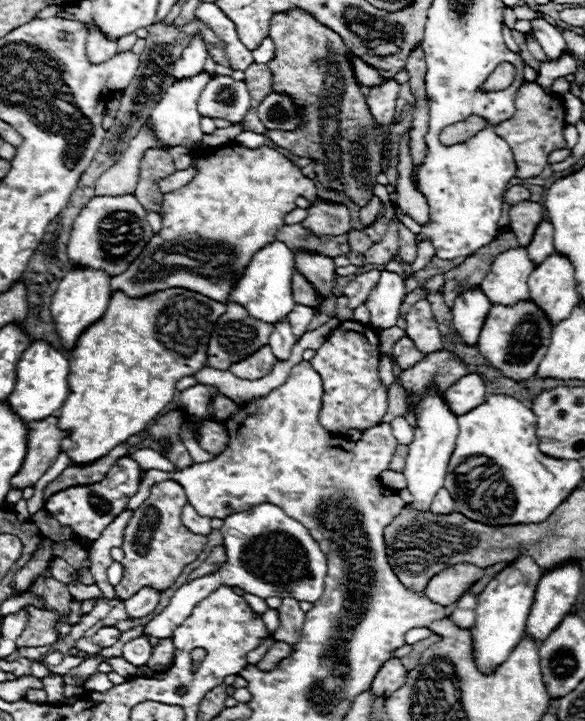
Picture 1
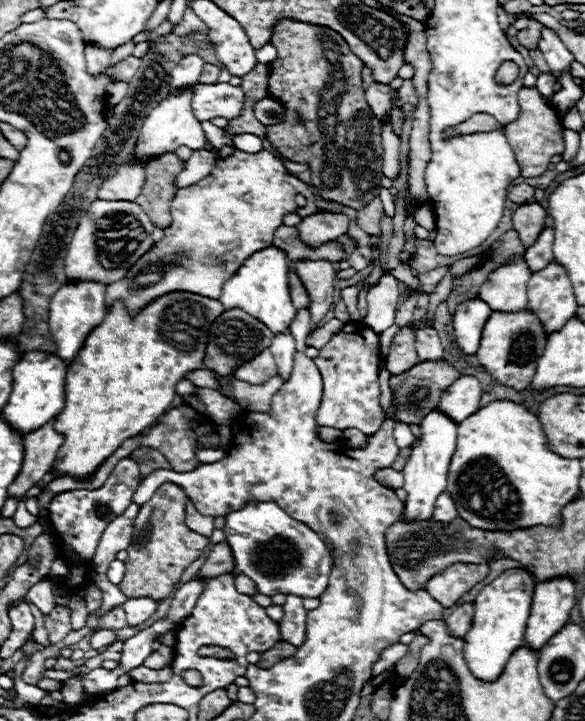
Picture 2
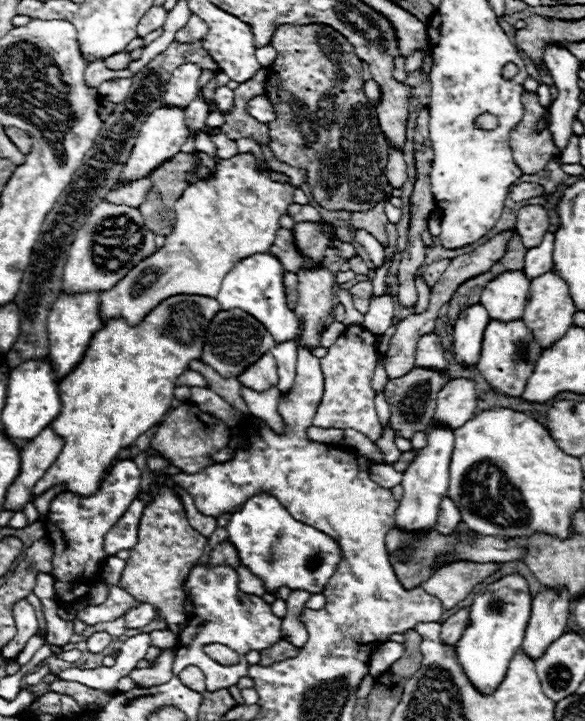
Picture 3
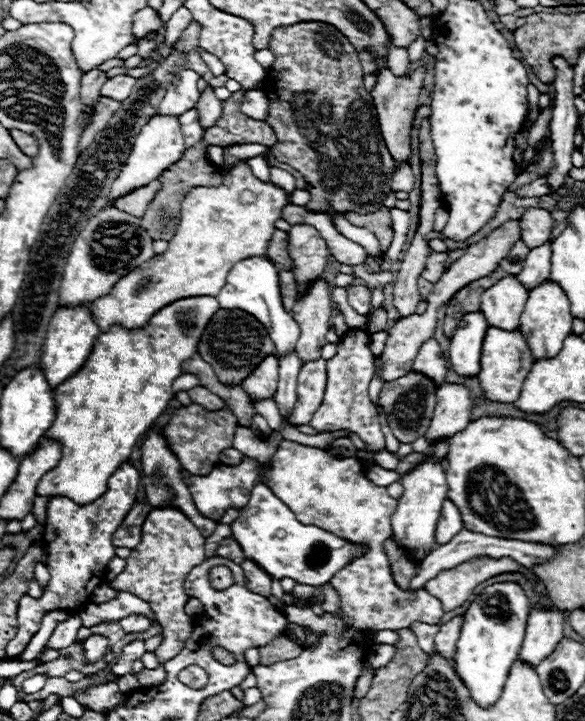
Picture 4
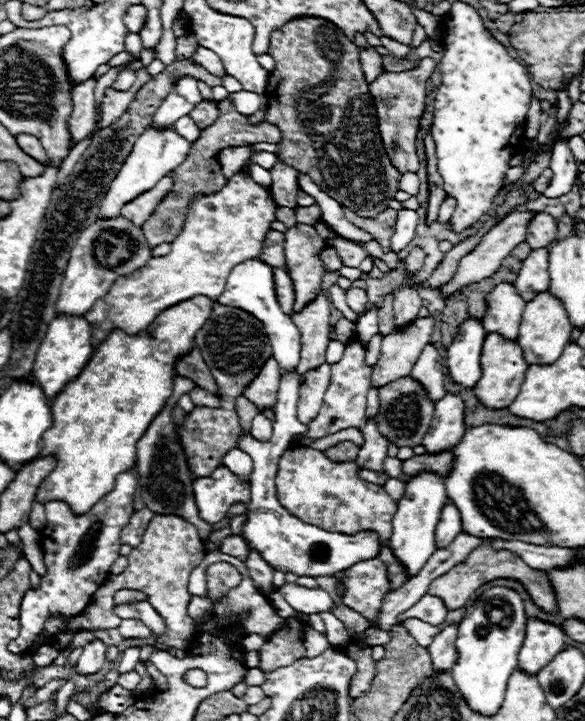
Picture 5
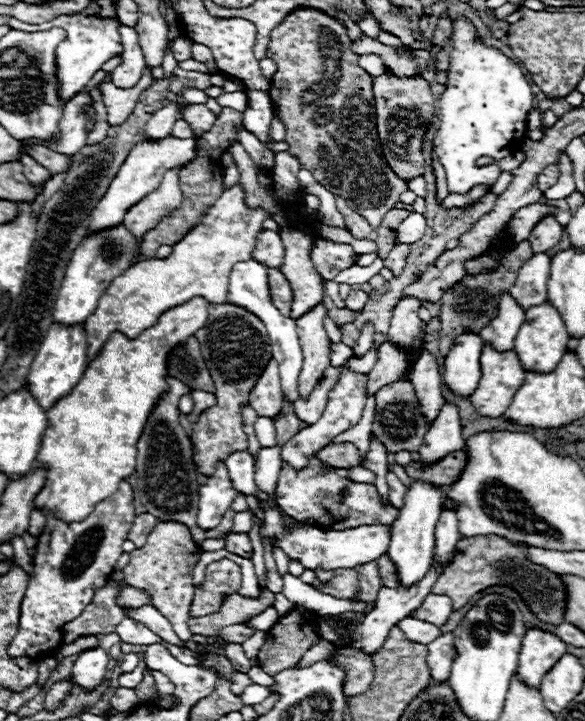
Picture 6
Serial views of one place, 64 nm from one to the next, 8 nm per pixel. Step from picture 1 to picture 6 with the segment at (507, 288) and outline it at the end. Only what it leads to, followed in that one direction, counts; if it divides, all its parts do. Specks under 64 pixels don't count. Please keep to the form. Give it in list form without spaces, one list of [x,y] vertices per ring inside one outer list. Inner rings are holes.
[[[500,294],[498,300],[498,314],[496,318],[482,330],[484,342],[492,342],[496,350],[510,350],[514,348],[514,338],[524,322],[522,306],[508,294]]]

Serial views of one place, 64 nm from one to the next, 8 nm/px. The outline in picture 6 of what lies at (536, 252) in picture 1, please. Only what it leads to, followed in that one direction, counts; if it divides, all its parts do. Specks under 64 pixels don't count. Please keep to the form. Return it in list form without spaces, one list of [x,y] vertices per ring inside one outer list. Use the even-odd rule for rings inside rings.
[[[534,254],[518,270],[516,284],[510,288],[510,294],[524,306],[536,306],[546,300],[546,282],[550,274],[550,256]]]

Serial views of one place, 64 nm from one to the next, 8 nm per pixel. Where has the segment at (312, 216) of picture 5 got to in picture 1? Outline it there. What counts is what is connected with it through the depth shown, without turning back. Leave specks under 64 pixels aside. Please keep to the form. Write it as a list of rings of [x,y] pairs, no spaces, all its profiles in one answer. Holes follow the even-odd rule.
[[[288,10],[274,14],[270,20],[270,38],[276,44],[274,58],[268,62],[268,68],[272,70],[272,90],[280,90],[286,94],[292,94],[296,98],[296,104],[304,108],[304,128],[298,132],[282,132],[282,130],[268,130],[268,138],[278,144],[280,148],[290,150],[296,156],[306,156],[316,162],[316,180],[324,184],[330,190],[344,192],[352,202],[358,206],[364,206],[370,202],[372,186],[376,182],[376,176],[380,174],[380,162],[382,154],[376,142],[376,132],[372,128],[374,118],[366,106],[366,100],[362,96],[360,86],[354,80],[352,68],[344,52],[348,50],[342,38],[330,30],[328,26],[316,22],[308,12],[304,10]]]

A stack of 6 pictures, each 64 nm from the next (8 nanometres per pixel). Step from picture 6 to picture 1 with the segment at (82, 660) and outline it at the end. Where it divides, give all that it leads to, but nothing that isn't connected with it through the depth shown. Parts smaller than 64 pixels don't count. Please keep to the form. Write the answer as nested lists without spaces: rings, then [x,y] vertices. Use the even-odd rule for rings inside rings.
[[[104,626],[104,628],[100,628],[100,630],[92,636],[92,642],[98,644],[100,648],[110,648],[114,642],[118,642],[120,634],[122,634],[122,632],[120,632],[116,626]]]

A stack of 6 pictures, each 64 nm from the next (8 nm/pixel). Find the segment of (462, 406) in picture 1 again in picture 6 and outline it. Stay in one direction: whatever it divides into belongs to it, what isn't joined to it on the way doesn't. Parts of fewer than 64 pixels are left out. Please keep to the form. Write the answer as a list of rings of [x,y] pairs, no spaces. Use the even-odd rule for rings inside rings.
[[[444,404],[430,424],[428,434],[424,436],[424,444],[420,448],[420,460],[436,462],[444,458],[450,452],[456,452],[464,448],[462,438],[462,426],[460,426],[460,414],[454,404]]]

